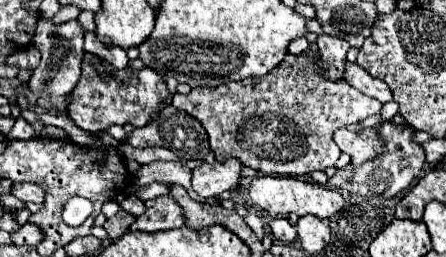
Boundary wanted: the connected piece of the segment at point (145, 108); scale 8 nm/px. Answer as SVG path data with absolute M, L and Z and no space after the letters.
M85 54L81 82L75 86L75 90L71 94L71 104L67 106L67 116L85 132L107 130L113 124L119 124L119 126L131 124L135 128L147 126L151 122L151 118L159 112L159 104L165 102L169 96L169 90L167 90L167 84L163 82L163 78L151 68L133 72L131 68L113 70L111 66L105 64L105 68L109 68L113 72L113 76L103 80L95 72L93 62L99 62L99 60L93 54Z

